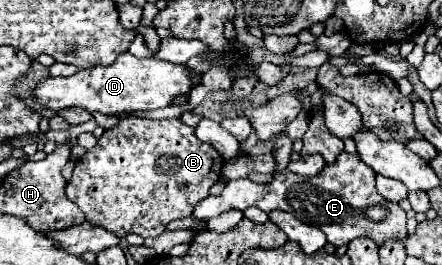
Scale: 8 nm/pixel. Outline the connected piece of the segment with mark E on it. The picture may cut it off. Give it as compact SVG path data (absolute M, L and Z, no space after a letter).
M342 152L336 162L326 164L316 176L298 176L284 168L276 172L268 184L256 184L250 178L230 180L226 182L226 188L220 196L208 196L196 206L192 216L196 220L210 220L212 216L218 216L226 210L246 210L250 206L256 206L264 212L296 212L300 222L320 228L334 246L348 244L350 240L364 234L370 234L378 246L396 236L406 238L406 212L398 204L380 198L374 184L374 170L360 162L356 154L348 152Z

